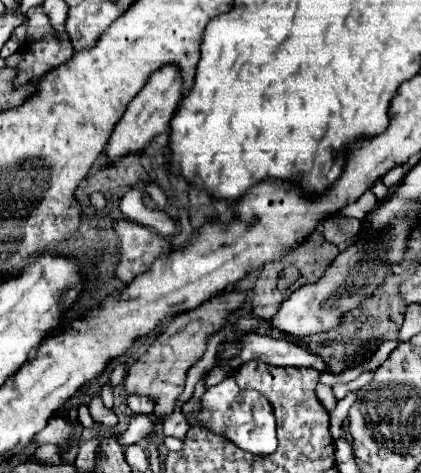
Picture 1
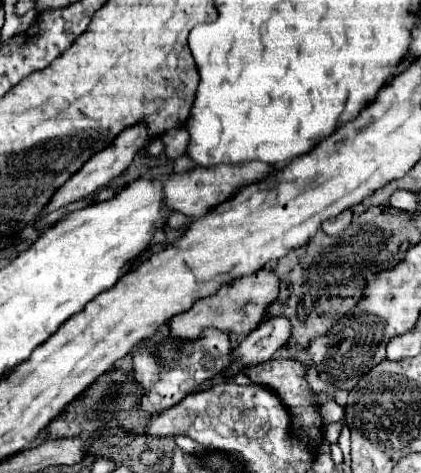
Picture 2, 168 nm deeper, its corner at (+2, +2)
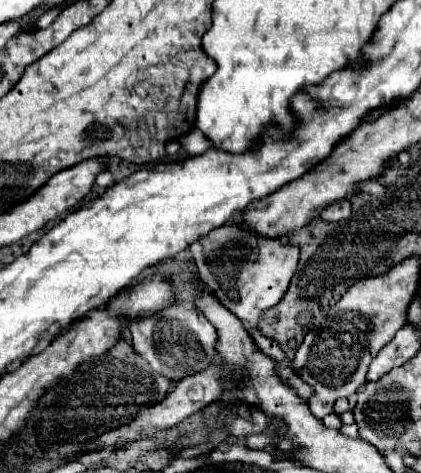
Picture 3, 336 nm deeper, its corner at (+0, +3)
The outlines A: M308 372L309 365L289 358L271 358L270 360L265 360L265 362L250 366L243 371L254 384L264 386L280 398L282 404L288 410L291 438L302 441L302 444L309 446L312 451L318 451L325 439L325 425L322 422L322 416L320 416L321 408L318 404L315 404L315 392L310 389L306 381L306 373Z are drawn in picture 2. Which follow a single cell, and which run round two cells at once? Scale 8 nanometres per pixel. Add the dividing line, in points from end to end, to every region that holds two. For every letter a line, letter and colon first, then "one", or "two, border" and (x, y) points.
A: one

